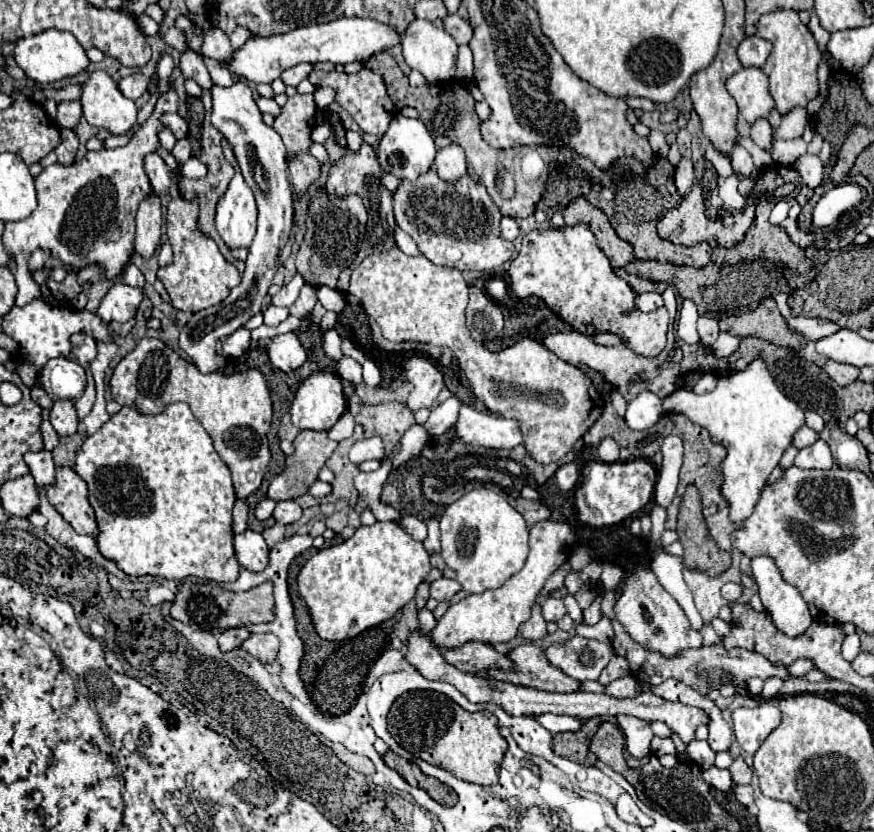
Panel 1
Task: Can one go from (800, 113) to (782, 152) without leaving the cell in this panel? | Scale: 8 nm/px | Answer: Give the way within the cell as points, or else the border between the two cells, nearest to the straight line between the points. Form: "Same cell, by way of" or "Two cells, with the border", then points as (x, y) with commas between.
Two cells, with the border (772, 141), (778, 139), (794, 140), (797, 138), (802, 138)

